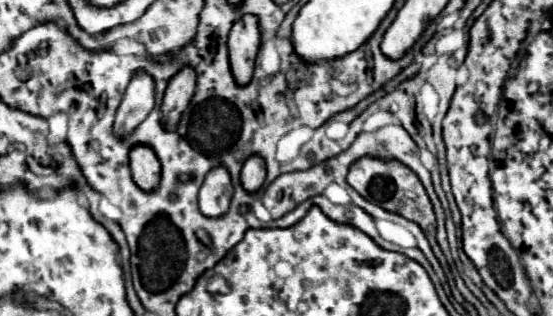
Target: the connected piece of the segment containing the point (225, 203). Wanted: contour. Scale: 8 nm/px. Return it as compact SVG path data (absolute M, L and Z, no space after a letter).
M215 167L205 177L205 183L199 191L199 211L205 217L223 217L229 211L233 195L231 177L225 167Z

